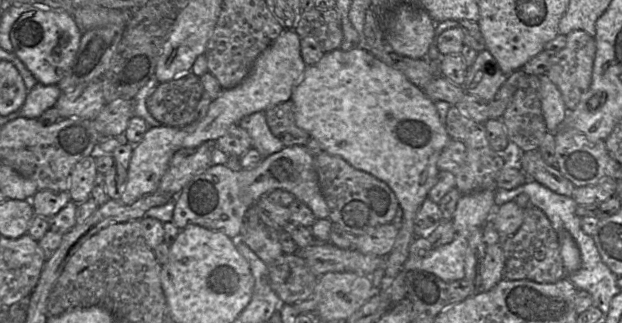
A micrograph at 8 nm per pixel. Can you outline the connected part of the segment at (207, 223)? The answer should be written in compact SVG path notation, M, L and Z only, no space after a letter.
M305 146L284 147L250 169L242 169L232 159L229 164L212 164L205 171L188 182L175 198L171 223L180 231L188 224L220 231L229 239L240 233L244 216L262 196L275 189L294 195L295 199L306 204L317 219L327 219L329 209L321 193L318 176L314 169L314 156Z

